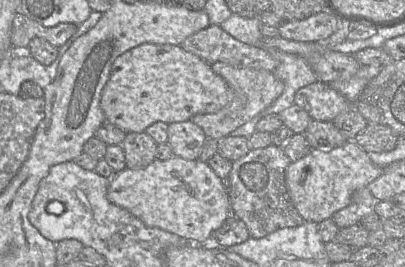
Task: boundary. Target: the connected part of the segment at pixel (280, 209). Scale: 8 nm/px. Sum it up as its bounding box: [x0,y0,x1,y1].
[227,144,305,238]

